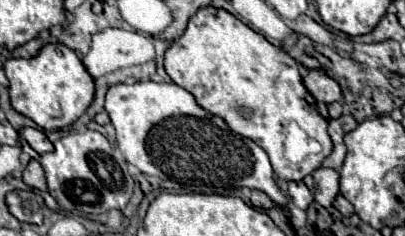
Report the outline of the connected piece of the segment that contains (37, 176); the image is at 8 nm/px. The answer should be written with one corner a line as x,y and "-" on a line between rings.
29,161
27,169
23,171
23,181
31,187
31,189
39,189
39,191
47,191
47,181
45,181
45,171
41,167
39,161

